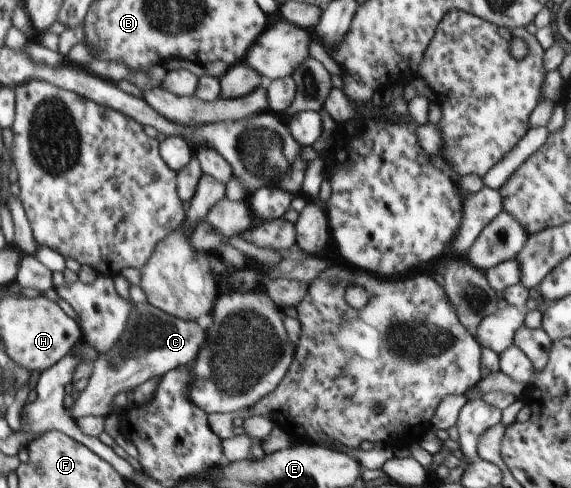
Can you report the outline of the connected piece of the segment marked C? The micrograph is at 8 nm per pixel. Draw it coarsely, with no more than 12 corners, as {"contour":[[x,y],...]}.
{"contour":[[132,303],[69,415],[120,414],[116,394],[192,365],[196,321]]}

